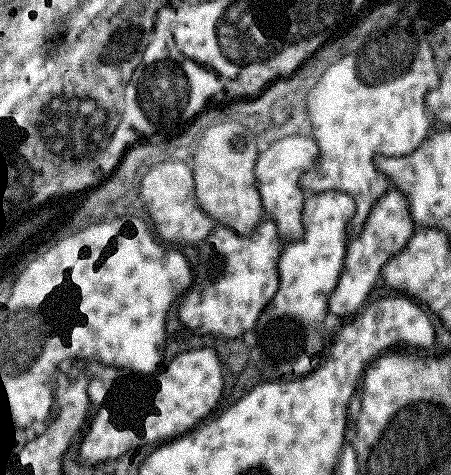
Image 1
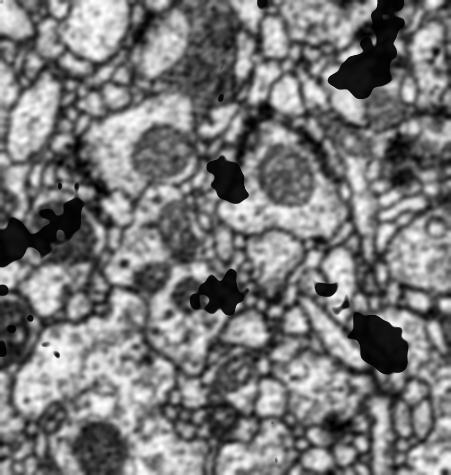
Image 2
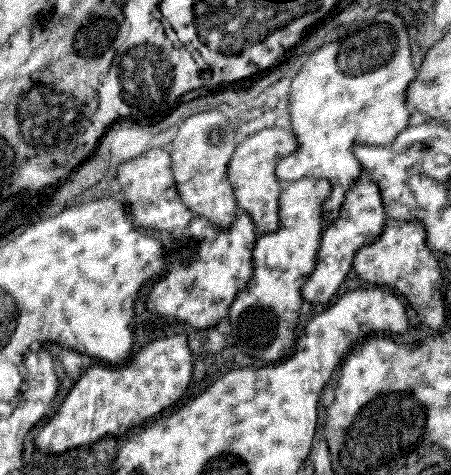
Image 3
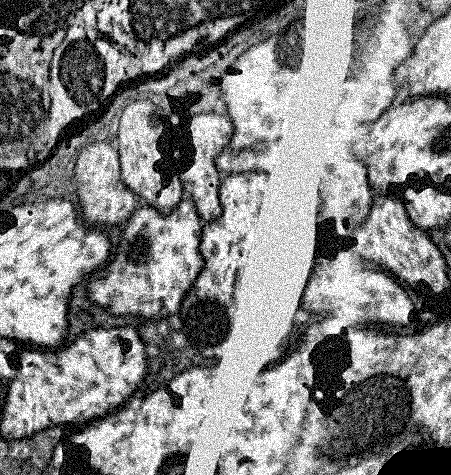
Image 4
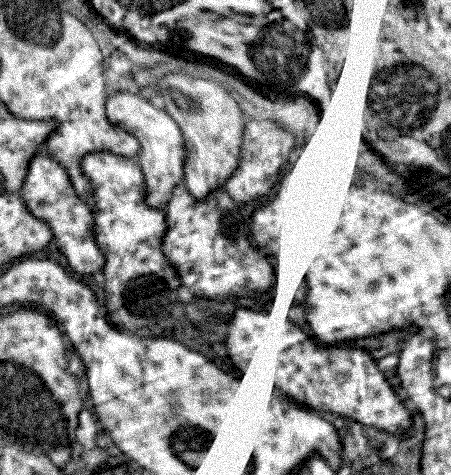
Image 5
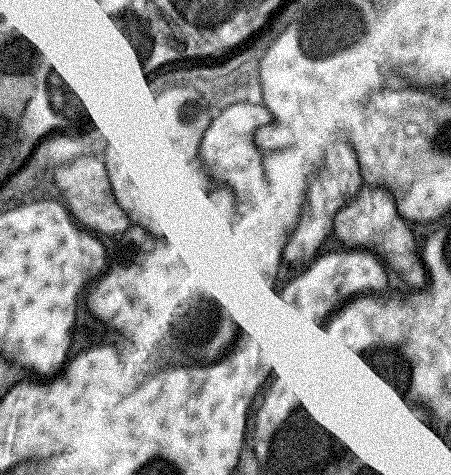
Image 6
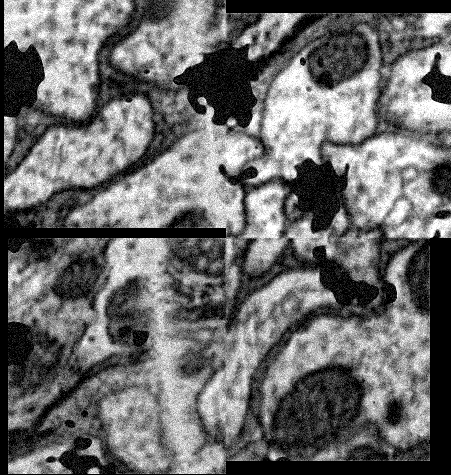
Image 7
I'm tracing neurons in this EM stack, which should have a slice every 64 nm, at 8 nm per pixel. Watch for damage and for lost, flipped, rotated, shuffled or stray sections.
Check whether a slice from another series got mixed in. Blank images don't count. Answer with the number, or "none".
2

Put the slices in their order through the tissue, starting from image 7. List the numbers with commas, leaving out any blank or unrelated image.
7, 6, 3, 5, 1, 4

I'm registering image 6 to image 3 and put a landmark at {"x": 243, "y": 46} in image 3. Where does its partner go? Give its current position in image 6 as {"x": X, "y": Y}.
{"x": 215, "y": 23}

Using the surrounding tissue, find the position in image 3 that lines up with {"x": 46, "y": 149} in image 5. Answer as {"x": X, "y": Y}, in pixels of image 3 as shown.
{"x": 364, "y": 178}

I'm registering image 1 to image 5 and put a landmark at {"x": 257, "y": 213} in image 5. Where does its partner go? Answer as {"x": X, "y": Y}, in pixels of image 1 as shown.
{"x": 179, "y": 255}

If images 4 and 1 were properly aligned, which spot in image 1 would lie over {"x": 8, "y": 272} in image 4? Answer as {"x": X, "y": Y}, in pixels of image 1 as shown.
{"x": 106, "y": 298}

